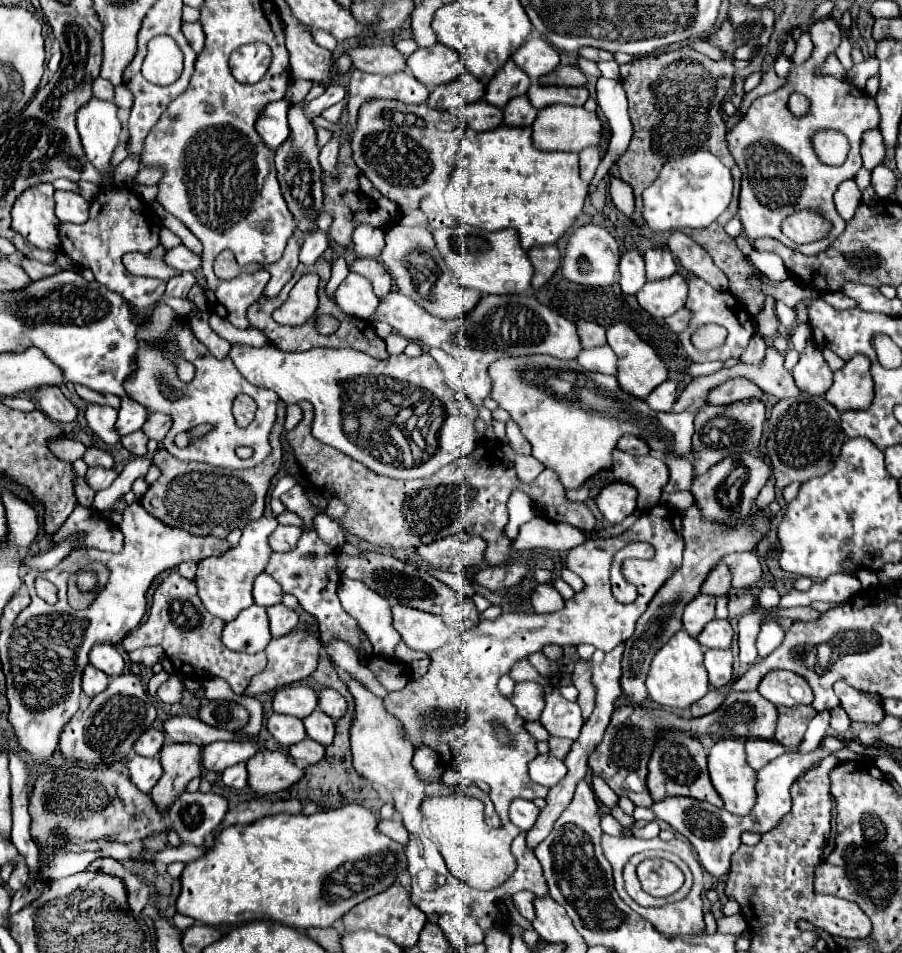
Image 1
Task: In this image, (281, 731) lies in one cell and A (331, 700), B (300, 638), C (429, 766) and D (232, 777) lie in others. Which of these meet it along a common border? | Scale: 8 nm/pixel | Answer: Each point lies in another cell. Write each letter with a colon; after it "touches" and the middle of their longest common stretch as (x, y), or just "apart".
A: apart
B: apart
C: apart
D: apart

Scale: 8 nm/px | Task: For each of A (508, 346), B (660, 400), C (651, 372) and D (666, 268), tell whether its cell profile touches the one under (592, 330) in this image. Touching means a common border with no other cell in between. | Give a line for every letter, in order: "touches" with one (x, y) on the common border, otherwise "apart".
A: touches (579, 336)
B: apart
C: touches (605, 336)
D: apart

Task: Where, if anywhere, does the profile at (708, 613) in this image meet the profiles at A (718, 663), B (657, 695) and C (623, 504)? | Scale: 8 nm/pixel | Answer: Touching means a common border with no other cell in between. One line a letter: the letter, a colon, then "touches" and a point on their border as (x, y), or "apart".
A: apart
B: touches (688, 633)
C: apart

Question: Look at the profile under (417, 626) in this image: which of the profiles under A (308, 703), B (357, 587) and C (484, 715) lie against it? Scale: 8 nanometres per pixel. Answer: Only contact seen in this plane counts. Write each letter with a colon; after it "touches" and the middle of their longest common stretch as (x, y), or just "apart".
A: apart
B: touches (392, 623)
C: touches (437, 648)

